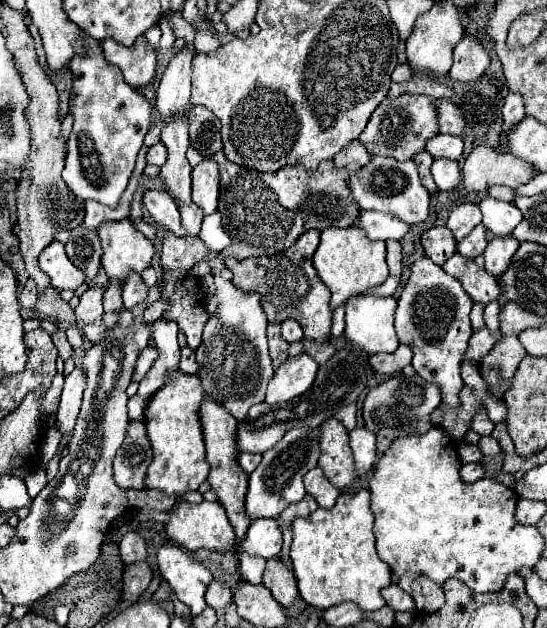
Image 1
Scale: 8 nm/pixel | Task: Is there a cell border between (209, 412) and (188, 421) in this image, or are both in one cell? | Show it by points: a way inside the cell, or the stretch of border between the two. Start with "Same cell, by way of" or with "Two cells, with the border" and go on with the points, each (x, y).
Two cells, with the border (205, 396), (204, 401), (202, 402), (202, 404), (200, 404), (199, 417), (205, 446), (205, 457), (208, 461), (210, 469), (210, 473), (207, 480)

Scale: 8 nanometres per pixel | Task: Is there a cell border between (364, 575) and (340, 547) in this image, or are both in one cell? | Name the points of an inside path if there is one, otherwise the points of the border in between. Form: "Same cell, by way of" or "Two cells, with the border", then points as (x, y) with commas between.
Same cell, by way of (350, 563)

